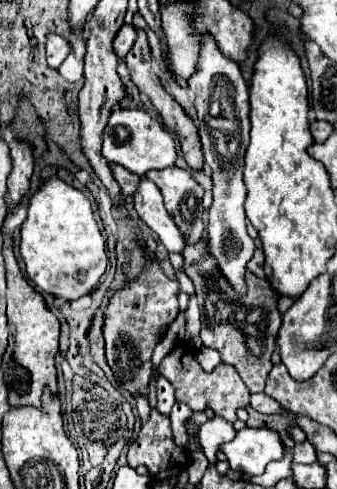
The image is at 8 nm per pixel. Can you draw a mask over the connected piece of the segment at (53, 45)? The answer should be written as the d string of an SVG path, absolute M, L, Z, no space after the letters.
M58 34L46 36L46 60L50 68L58 68L70 52L72 52L72 46L68 44L68 40L64 40Z

